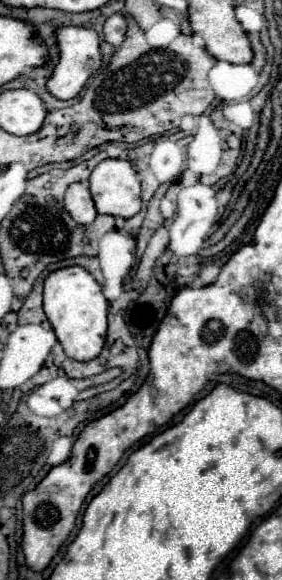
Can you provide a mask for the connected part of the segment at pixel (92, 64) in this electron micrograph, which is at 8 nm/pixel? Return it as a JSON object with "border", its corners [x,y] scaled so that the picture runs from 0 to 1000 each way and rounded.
{"border":[[[216,47],[202,50],[202,71],[209,71],[209,109],[195,112],[195,122],[181,129],[181,136],[167,140],[167,153],[188,167],[216,171],[216,174],[245,174],[266,171],[287,153],[301,150],[309,136],[351,122],[358,116],[358,84],[351,84],[351,60],[330,50],[301,50],[301,47]]]}

